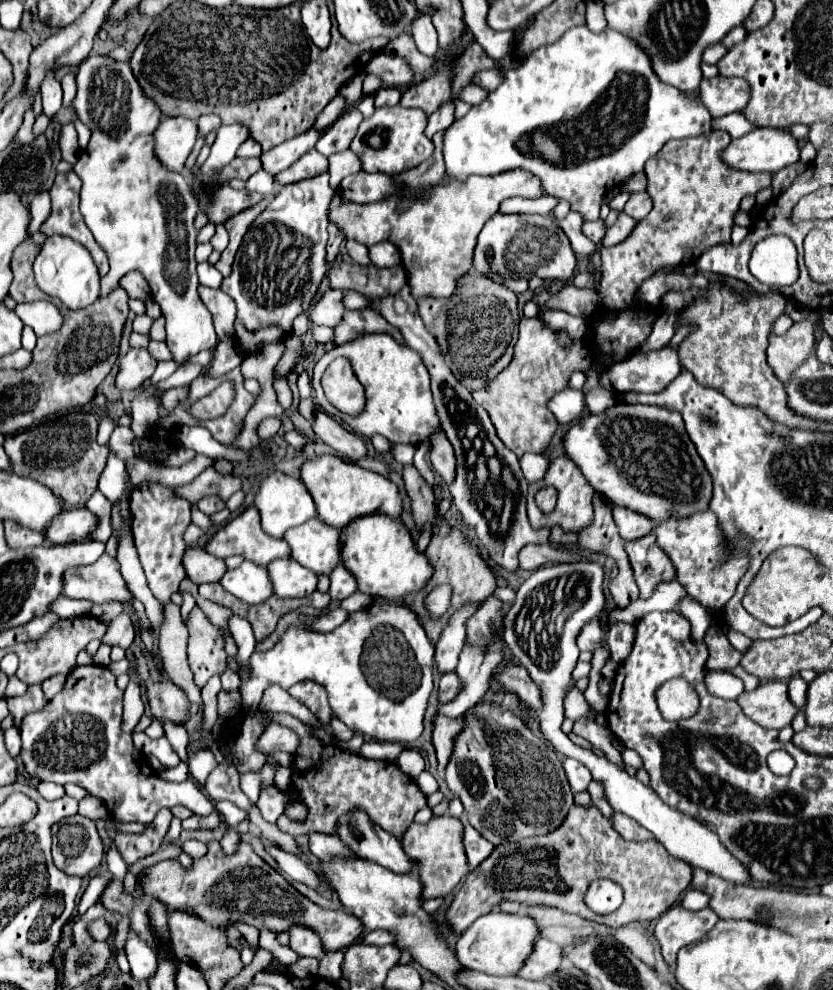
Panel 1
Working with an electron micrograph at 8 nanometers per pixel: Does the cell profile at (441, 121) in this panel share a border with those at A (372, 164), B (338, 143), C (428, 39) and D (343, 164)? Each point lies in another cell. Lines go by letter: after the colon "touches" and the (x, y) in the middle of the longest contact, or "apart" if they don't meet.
A: touches (425, 129)
B: apart
C: apart
D: apart

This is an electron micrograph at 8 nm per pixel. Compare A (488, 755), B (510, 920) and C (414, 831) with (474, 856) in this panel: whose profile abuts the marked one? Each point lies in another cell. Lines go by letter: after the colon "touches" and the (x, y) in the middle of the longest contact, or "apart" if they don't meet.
A: touches (481, 835)
B: apart
C: touches (463, 839)

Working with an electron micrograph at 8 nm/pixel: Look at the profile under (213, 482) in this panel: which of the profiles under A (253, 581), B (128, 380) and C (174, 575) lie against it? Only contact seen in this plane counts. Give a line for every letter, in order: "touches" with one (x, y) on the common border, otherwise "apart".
A: apart
B: apart
C: touches (183, 496)

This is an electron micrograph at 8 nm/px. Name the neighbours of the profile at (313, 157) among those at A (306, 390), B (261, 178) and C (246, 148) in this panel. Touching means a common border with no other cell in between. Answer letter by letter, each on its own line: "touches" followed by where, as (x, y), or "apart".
A: apart
B: touches (277, 181)
C: apart

